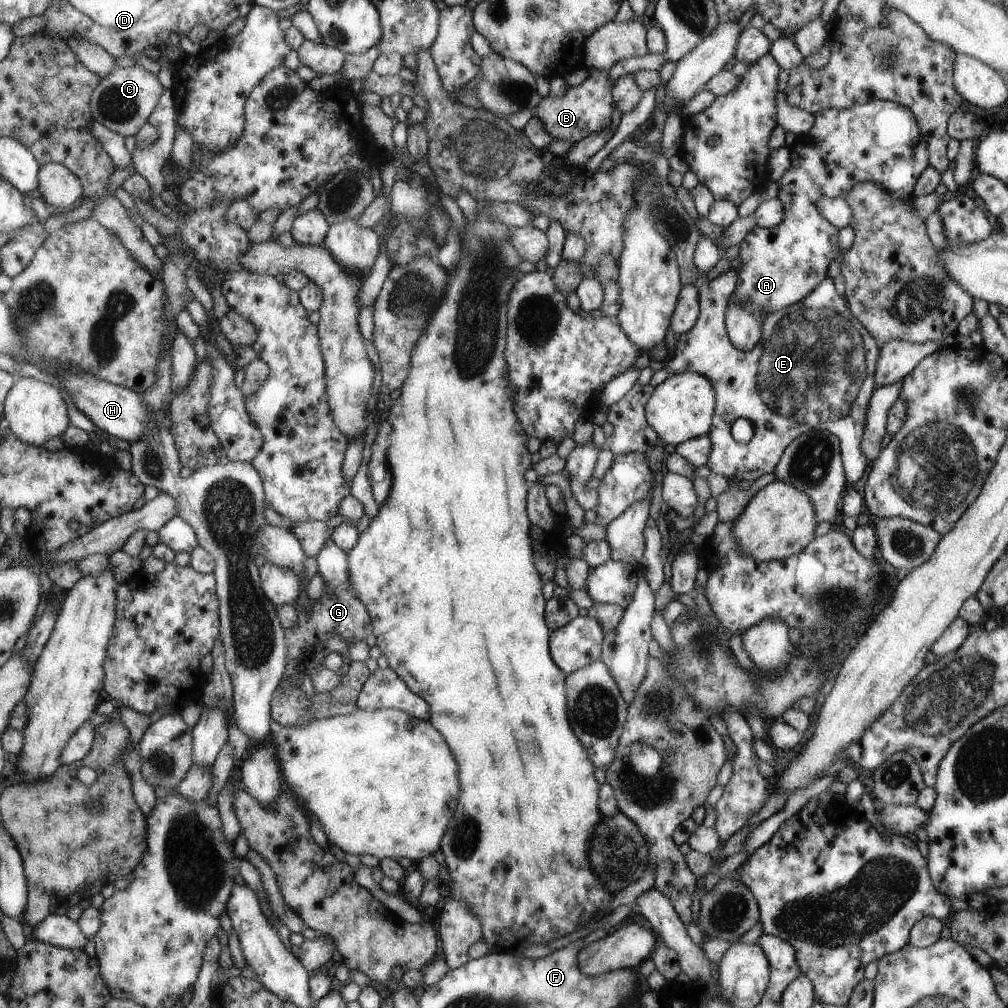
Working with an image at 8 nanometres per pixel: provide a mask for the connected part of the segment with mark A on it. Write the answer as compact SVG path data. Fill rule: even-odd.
M873 99L862 105L851 105L843 110L824 109L813 115L813 131L795 138L789 146L789 168L776 180L779 185L776 197L784 208L781 222L769 228L753 226L738 244L736 257L740 260L740 266L736 269L736 288L728 300L724 325L729 340L741 351L751 351L763 338L760 329L761 312L768 315L799 303L827 278L827 266L838 256L838 229L825 220L816 208L819 197L843 198L853 185L861 182L875 183L893 198L907 201L912 198L916 180L929 165L927 144L924 136L921 136L916 117L903 105Z

